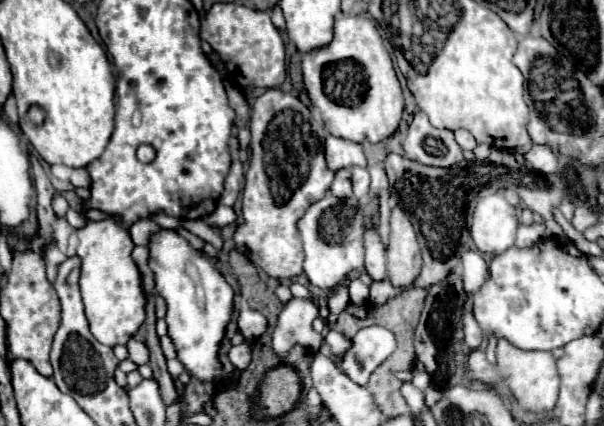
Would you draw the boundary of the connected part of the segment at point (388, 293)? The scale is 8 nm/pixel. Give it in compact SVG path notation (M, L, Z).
M378 281L378 283L372 283L370 285L370 303L372 305L384 305L388 299L392 299L398 291L390 285L390 281Z

